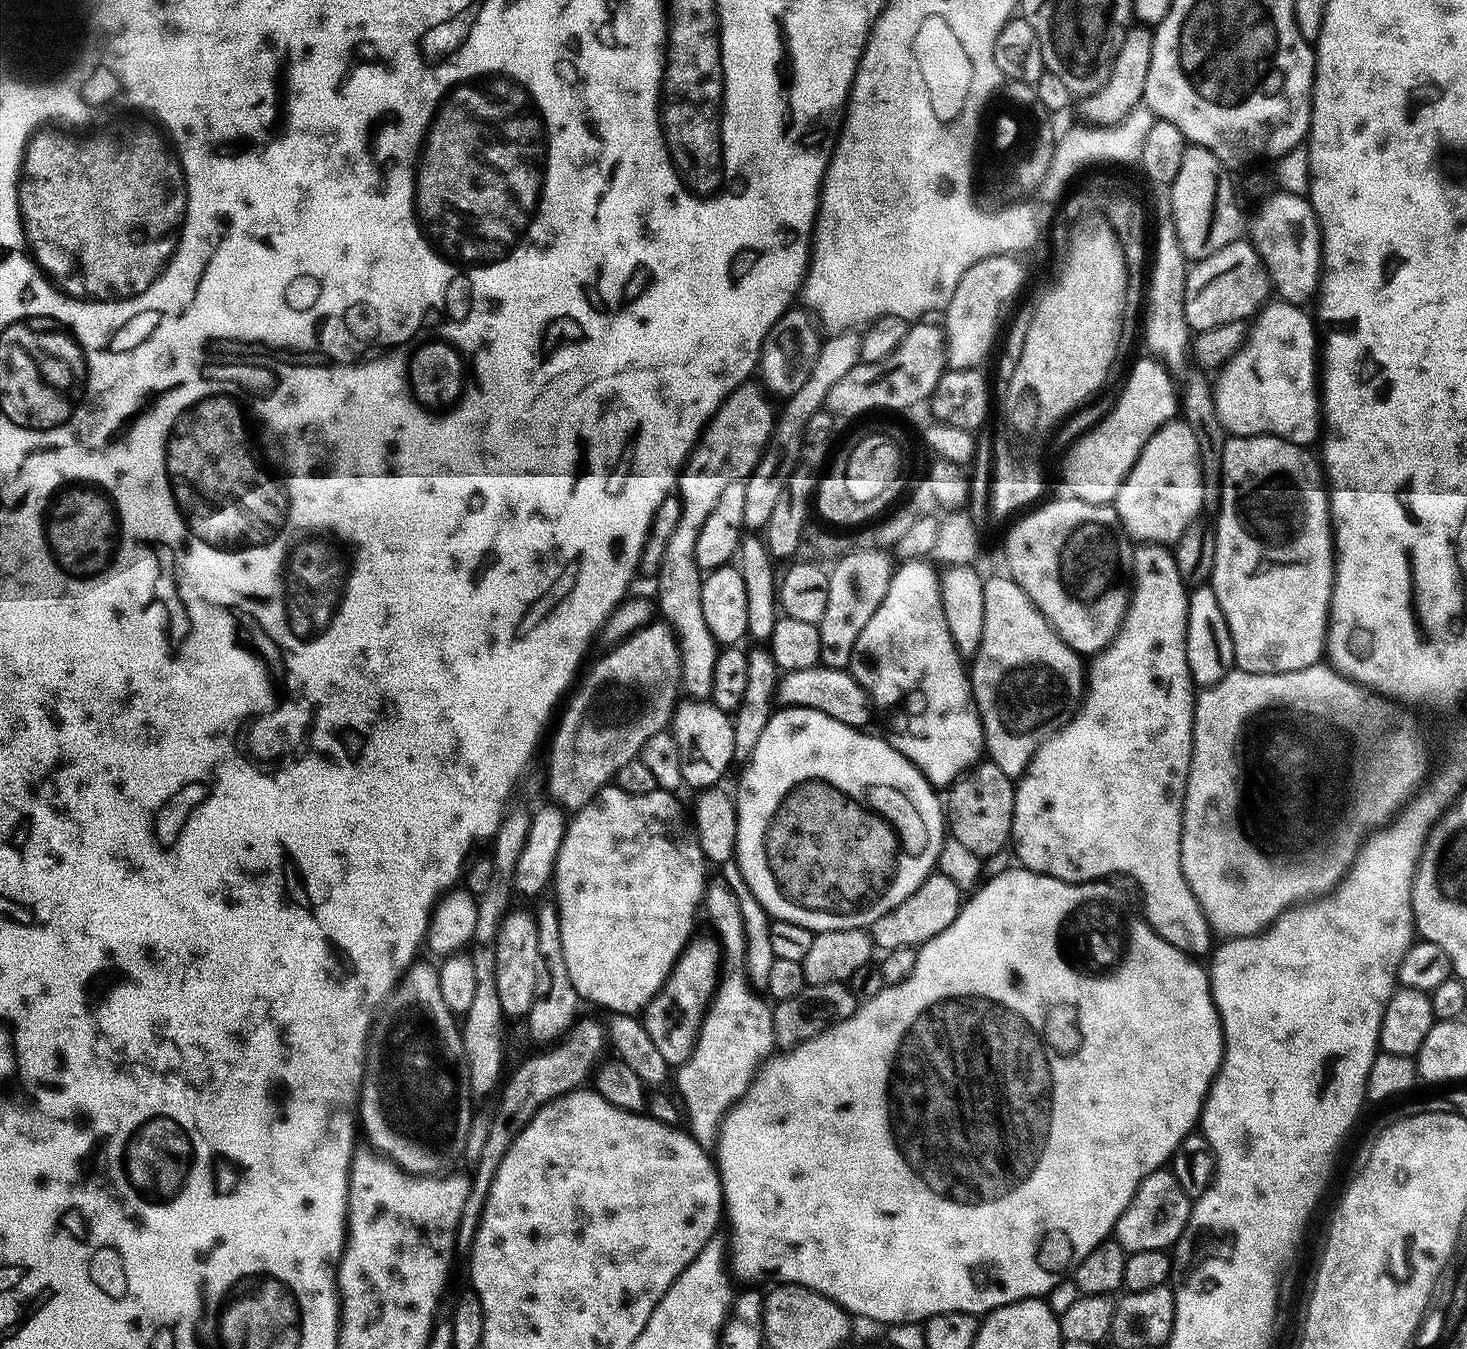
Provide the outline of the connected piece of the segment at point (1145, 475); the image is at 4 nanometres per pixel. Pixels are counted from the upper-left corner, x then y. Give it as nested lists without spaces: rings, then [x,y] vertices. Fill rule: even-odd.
[[[1173,418],[1164,424],[1146,442],[1146,446],[1138,454],[1134,466],[1124,477],[1124,485],[1118,490],[1114,507],[1120,526],[1133,541],[1140,544],[1175,545],[1184,537],[1186,529],[1197,523],[1204,512],[1203,506],[1203,474],[1200,471],[1198,442],[1194,438],[1194,430],[1183,419]]]

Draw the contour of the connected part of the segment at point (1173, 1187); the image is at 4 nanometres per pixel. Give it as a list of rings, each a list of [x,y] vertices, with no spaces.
[[[1161,1170],[1142,1178],[1134,1198],[1118,1218],[1114,1229],[1114,1239],[1120,1243],[1125,1252],[1142,1250],[1168,1250],[1179,1240],[1192,1213],[1193,1201],[1182,1190],[1178,1178],[1171,1170]]]

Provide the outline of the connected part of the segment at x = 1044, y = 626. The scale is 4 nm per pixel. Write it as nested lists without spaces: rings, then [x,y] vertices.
[[[1001,575],[1001,580],[988,580],[984,586],[984,621],[982,622],[982,642],[978,646],[974,659],[970,664],[970,683],[972,685],[972,700],[976,704],[976,712],[980,715],[980,725],[984,728],[984,750],[987,759],[998,766],[998,770],[1002,770],[1002,774],[1019,778],[1023,776],[1028,768],[1028,763],[1034,758],[1034,754],[1038,750],[1038,746],[1042,746],[1042,742],[1046,742],[1055,732],[1062,726],[1066,726],[1071,722],[1073,716],[1076,715],[1076,709],[1080,707],[1080,701],[1084,699],[1086,691],[1086,668],[1082,663],[1081,657],[1069,646],[1063,638],[1052,629],[1048,620],[1036,609],[1031,598],[1024,593],[1022,586],[1018,586],[1018,582],[1014,582],[1011,576]]]

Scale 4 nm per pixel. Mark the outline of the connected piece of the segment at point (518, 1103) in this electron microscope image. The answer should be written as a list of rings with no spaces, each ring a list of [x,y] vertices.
[[[580,1020],[572,1025],[571,1031],[559,1043],[547,1049],[549,1052],[540,1052],[537,1056],[532,1056],[517,1066],[508,1080],[508,1085],[504,1088],[504,1093],[500,1096],[496,1113],[490,1116],[489,1137],[486,1146],[482,1149],[482,1156],[474,1163],[476,1173],[471,1173],[469,1197],[466,1198],[460,1226],[455,1235],[455,1245],[459,1249],[468,1250],[472,1247],[472,1239],[476,1237],[476,1227],[480,1224],[480,1215],[484,1209],[484,1202],[488,1197],[494,1174],[506,1154],[506,1150],[510,1150],[514,1138],[518,1138],[521,1130],[527,1126],[534,1118],[536,1111],[544,1104],[549,1104],[554,1098],[581,1087],[587,1081],[584,1080],[587,1076],[589,1079],[590,1073],[597,1063],[596,1055],[599,1054],[603,1044],[604,1046],[606,1044],[605,1029],[601,1025],[599,1028],[592,1020],[582,1022]]]

